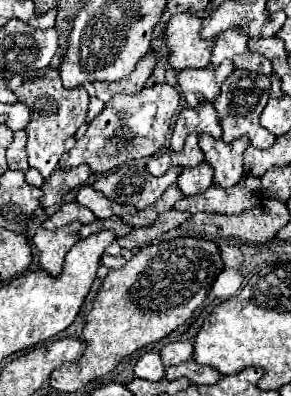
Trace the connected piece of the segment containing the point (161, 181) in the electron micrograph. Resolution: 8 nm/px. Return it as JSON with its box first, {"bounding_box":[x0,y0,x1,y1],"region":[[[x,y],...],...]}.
{"bounding_box":[92,164,182,210],"region":[[[130,164],[116,172],[110,172],[108,176],[96,178],[92,184],[94,190],[102,192],[110,200],[118,200],[120,204],[132,204],[136,210],[146,208],[148,204],[154,204],[162,192],[176,182],[182,168],[170,168],[164,176],[156,178],[152,176],[144,164]]]}

